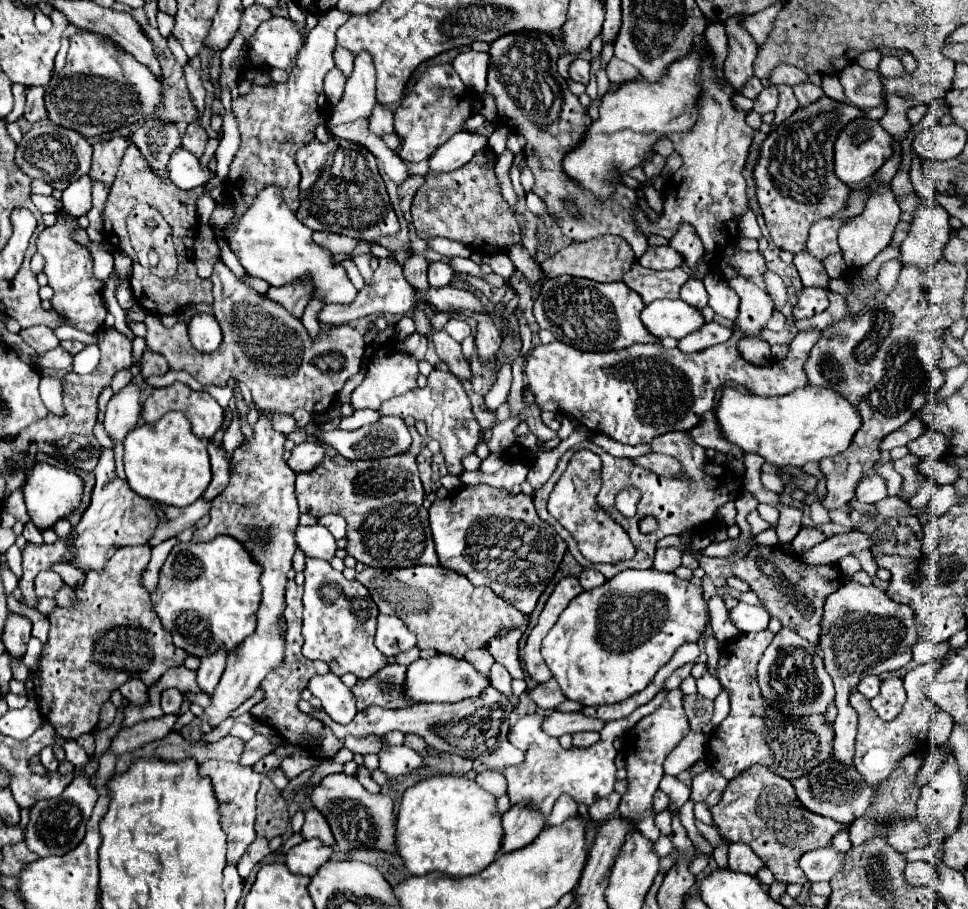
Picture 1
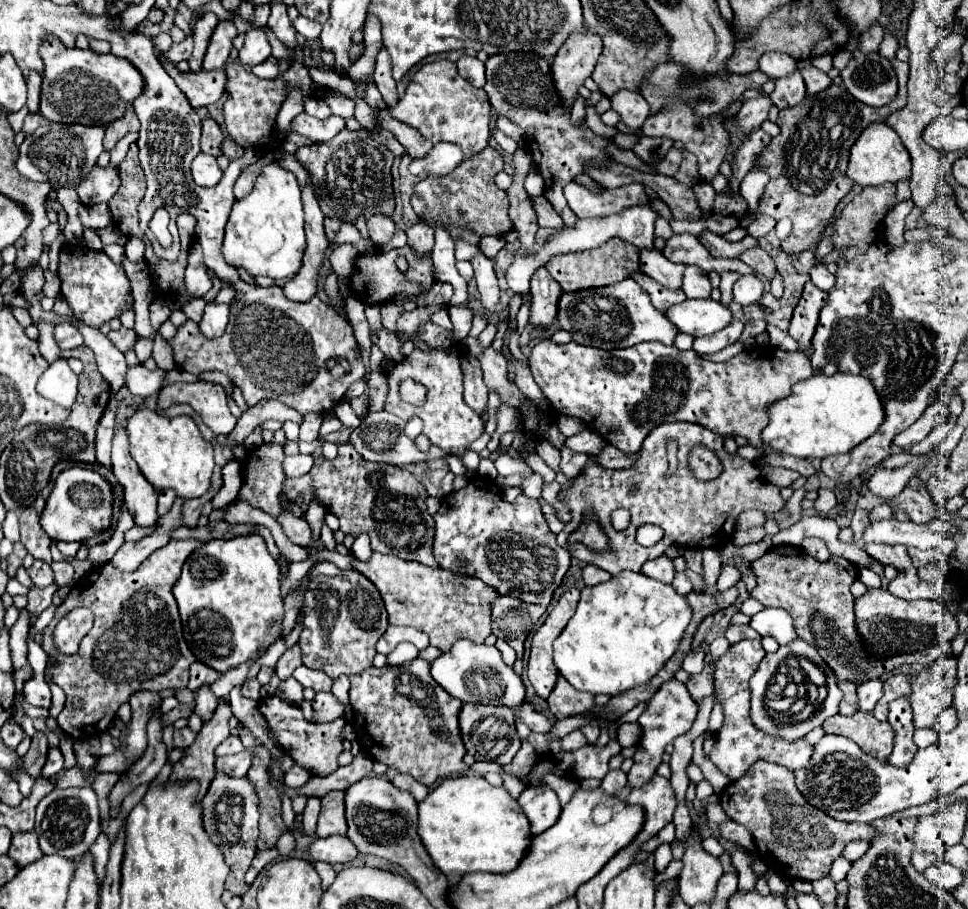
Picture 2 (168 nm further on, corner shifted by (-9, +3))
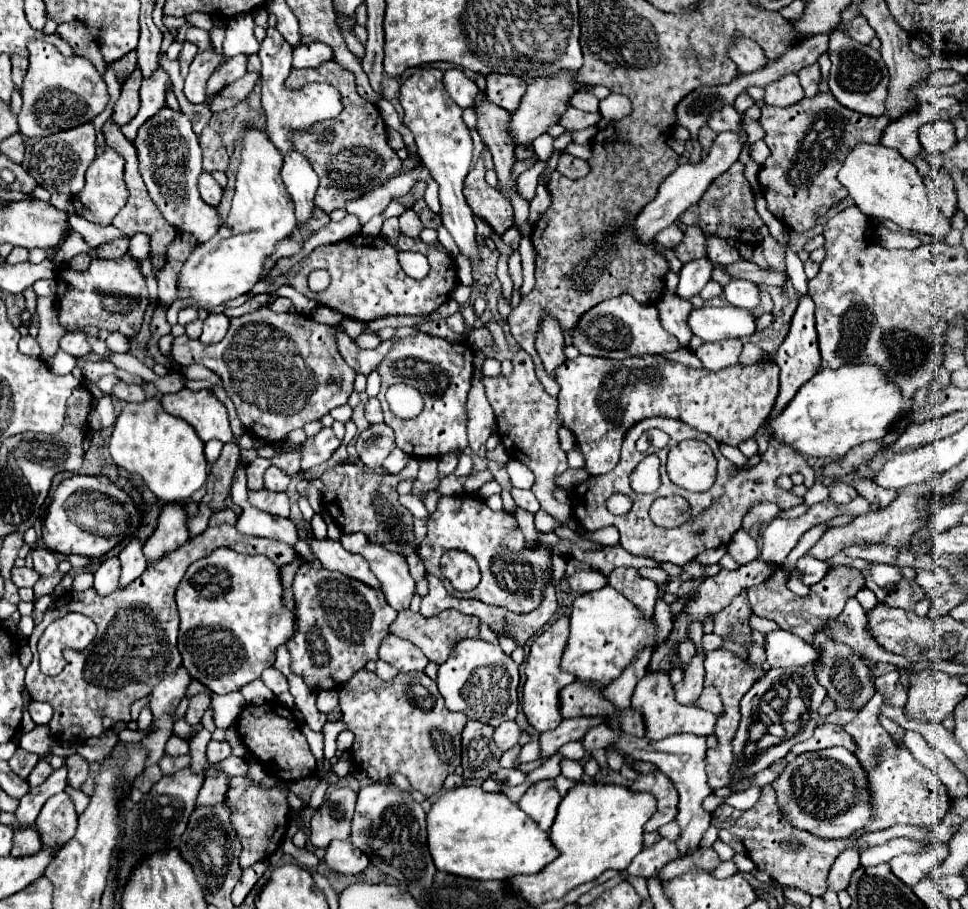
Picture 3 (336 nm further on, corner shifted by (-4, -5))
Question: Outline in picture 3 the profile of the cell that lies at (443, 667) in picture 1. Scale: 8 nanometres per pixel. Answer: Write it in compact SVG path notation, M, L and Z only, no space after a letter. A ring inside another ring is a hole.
M480 637L474 639L464 639L462 643L458 641L456 649L450 653L448 661L440 665L438 669L438 691L446 701L446 707L450 711L462 711L466 713L468 719L476 719L482 723L488 723L492 727L498 727L502 721L514 719L518 713L518 665L502 653L498 645L486 643Z

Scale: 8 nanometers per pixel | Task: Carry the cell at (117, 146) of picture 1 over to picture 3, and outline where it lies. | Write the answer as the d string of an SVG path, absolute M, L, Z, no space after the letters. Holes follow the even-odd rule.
M136 69L136 71L128 77L128 81L124 83L118 101L114 103L112 121L114 121L118 127L124 127L126 123L130 123L130 121L136 117L136 113L138 113L138 109L140 109L140 97L138 97L140 83L142 83L142 73L140 73L140 69Z

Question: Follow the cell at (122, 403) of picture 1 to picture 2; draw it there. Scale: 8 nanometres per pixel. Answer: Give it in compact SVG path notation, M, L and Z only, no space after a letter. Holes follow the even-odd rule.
M125 427L115 429L113 451L111 451L113 475L125 487L125 503L129 513L139 527L153 527L159 519L157 515L157 493L153 485L139 473L133 457L129 455Z

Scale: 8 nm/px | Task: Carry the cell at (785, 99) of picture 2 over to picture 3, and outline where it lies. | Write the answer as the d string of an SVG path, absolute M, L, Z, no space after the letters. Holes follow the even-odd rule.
M790 75L790 77L782 77L782 81L776 81L774 85L766 87L766 105L774 105L774 107L790 107L794 103L798 103L800 99L804 99L804 91L798 83L798 75Z

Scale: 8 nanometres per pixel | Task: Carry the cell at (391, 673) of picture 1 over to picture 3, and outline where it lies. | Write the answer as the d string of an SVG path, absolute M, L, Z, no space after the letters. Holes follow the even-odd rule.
M360 669L340 687L340 707L346 729L354 733L354 765L366 771L372 781L386 781L390 775L402 773L408 777L414 789L422 791L426 797L432 797L434 793L442 791L444 779L460 765L460 733L468 717L464 713L448 711L436 683L422 671L398 673L392 681L382 681L374 671Z

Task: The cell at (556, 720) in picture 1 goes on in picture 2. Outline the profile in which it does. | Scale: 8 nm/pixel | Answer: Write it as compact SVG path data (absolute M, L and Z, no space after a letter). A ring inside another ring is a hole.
M529 703L521 705L521 709L517 711L517 719L523 721L533 733L547 733L553 727L553 723L555 723L553 717L547 717L543 713L533 711L533 707Z

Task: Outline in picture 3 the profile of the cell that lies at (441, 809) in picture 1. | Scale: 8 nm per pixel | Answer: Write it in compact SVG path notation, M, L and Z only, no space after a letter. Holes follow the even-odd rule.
M460 785L432 803L426 815L428 851L438 871L470 877L478 881L508 879L514 875L532 875L544 869L558 851L550 845L548 833L522 813L504 793L486 793L478 785Z

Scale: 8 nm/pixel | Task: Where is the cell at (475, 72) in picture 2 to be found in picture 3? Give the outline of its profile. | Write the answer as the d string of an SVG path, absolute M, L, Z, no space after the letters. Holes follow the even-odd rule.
M448 69L444 73L444 87L450 93L450 97L460 105L460 107L472 107L474 99L478 95L478 87L472 79L464 75L460 69Z

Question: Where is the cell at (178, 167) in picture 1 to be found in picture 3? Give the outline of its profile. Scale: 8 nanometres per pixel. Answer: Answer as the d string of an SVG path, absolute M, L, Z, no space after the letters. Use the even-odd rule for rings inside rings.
M202 173L198 177L198 191L202 195L202 199L208 203L208 205L220 205L220 199L222 199L222 187L214 181L214 177L210 173Z

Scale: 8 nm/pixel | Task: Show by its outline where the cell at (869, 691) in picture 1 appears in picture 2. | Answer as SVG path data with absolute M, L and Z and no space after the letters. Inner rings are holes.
M873 679L873 681L859 685L859 689L857 689L857 711L871 711L875 707L875 703L879 701L879 697L883 695L881 687L883 687L881 679Z

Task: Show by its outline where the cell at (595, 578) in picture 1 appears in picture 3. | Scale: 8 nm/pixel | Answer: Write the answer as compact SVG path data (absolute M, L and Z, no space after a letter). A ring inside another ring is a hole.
M576 571L570 577L570 587L576 593L588 593L588 591L602 589L606 583L608 583L608 579L598 571Z

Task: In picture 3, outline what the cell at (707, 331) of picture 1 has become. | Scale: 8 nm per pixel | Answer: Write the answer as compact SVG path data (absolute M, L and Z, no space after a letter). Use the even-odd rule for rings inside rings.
M726 339L718 343L702 343L694 353L704 363L704 369L718 371L726 365L738 363L742 351L742 339Z

